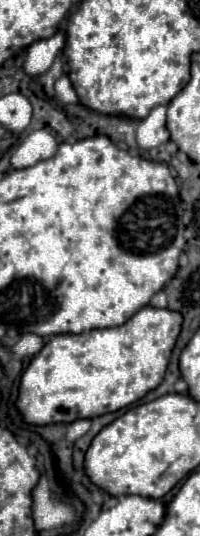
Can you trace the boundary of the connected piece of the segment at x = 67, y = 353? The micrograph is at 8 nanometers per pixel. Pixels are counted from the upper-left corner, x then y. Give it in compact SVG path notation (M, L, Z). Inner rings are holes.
M144 306L118 328L52 336L20 380L18 408L24 420L28 424L74 422L138 402L162 382L180 328L180 312Z

